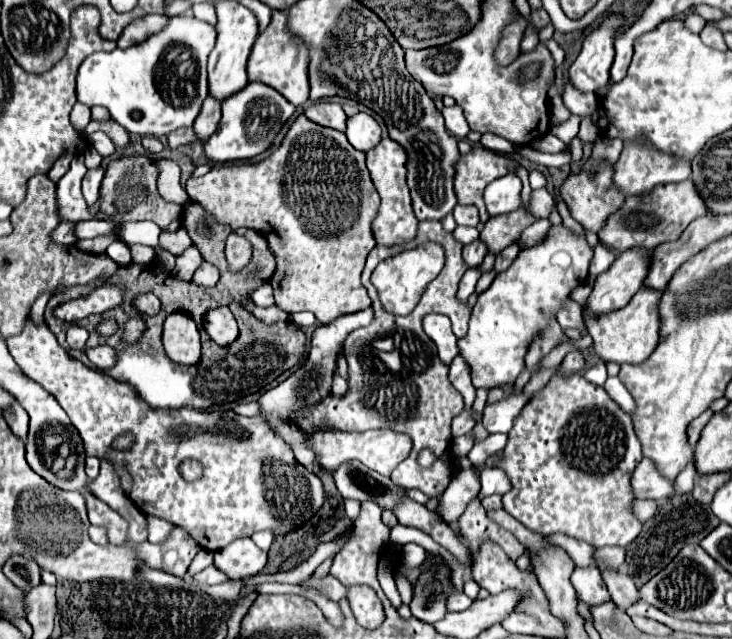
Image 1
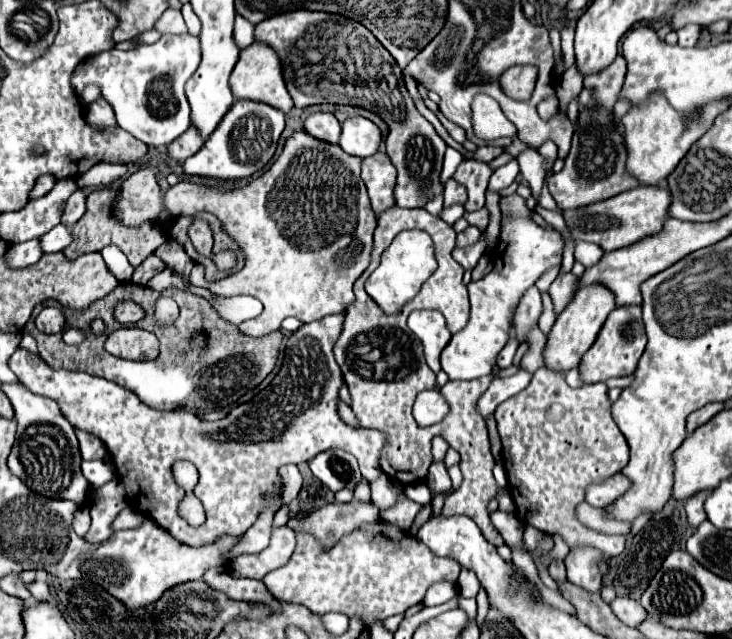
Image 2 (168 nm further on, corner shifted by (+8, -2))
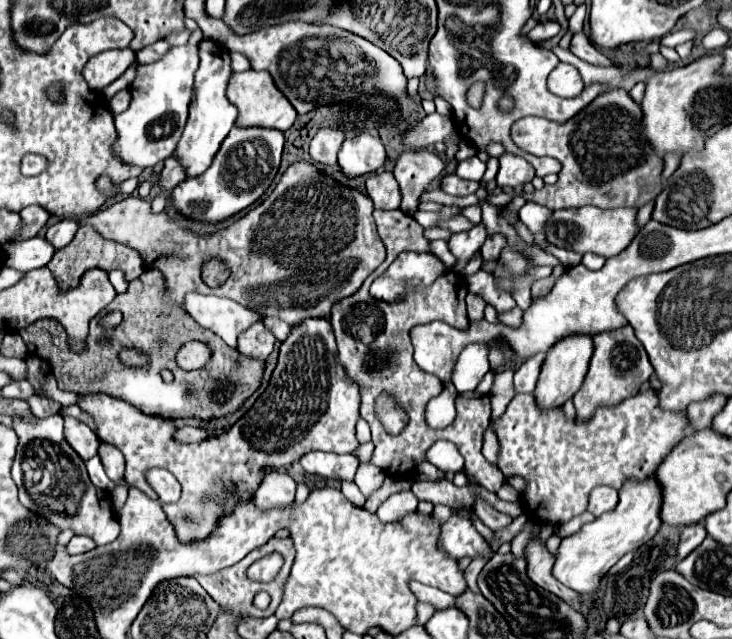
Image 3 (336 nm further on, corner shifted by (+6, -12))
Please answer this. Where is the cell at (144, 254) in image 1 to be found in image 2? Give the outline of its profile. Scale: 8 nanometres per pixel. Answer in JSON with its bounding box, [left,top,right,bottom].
[63,188,167,266]

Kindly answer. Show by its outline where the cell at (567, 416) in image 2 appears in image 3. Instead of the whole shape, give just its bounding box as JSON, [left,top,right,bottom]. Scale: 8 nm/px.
[493,388,695,526]

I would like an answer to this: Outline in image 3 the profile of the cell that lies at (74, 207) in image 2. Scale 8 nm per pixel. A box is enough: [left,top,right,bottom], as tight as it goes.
[45,220,79,250]

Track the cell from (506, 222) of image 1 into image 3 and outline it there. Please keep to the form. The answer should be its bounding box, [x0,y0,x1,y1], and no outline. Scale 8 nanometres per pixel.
[437,216,471,232]

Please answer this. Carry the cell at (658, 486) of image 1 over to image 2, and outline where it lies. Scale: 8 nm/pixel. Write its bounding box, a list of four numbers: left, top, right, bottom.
[585,474,631,508]

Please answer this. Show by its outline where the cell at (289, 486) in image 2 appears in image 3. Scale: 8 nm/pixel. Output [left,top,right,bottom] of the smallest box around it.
[255,472,295,510]

